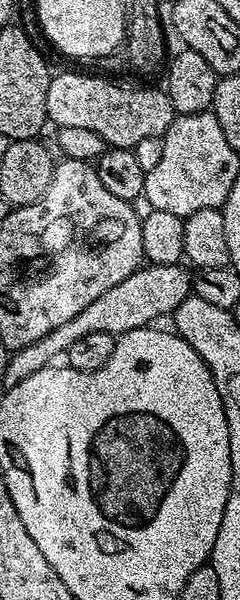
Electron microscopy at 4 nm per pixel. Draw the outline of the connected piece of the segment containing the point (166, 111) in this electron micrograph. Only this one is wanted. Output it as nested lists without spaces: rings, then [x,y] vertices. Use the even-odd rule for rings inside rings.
[[[64,71],[61,75],[58,73],[52,75],[50,85],[46,89],[46,113],[48,114],[47,122],[49,124],[56,123],[57,128],[64,126],[73,126],[81,129],[92,129],[95,133],[98,133],[99,137],[102,137],[105,144],[110,147],[130,147],[134,148],[138,145],[138,141],[146,141],[146,137],[161,137],[164,132],[167,131],[168,126],[172,124],[174,118],[174,112],[172,109],[172,102],[168,96],[167,90],[161,89],[160,91],[156,87],[123,87],[120,83],[111,83],[108,79],[99,79],[96,75],[79,75],[76,71]]]

